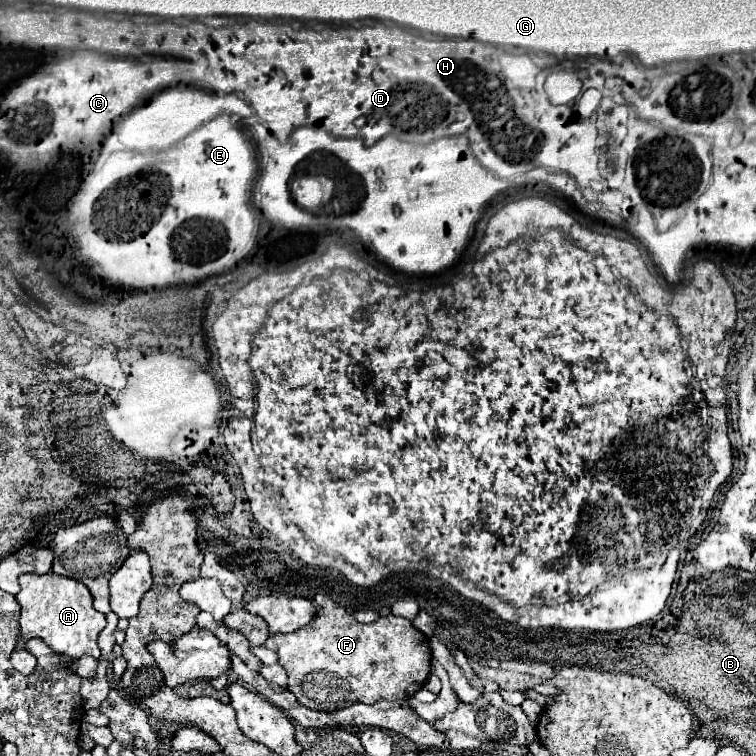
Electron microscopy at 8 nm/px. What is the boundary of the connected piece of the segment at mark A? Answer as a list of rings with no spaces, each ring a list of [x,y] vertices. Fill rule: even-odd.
[[[25,573],[19,577],[21,591],[15,599],[21,605],[21,639],[25,637],[41,637],[55,653],[69,655],[71,659],[79,659],[81,655],[93,655],[99,659],[97,639],[106,626],[105,615],[93,609],[93,597],[89,589],[71,577],[61,577],[55,573],[47,575],[31,575]]]

